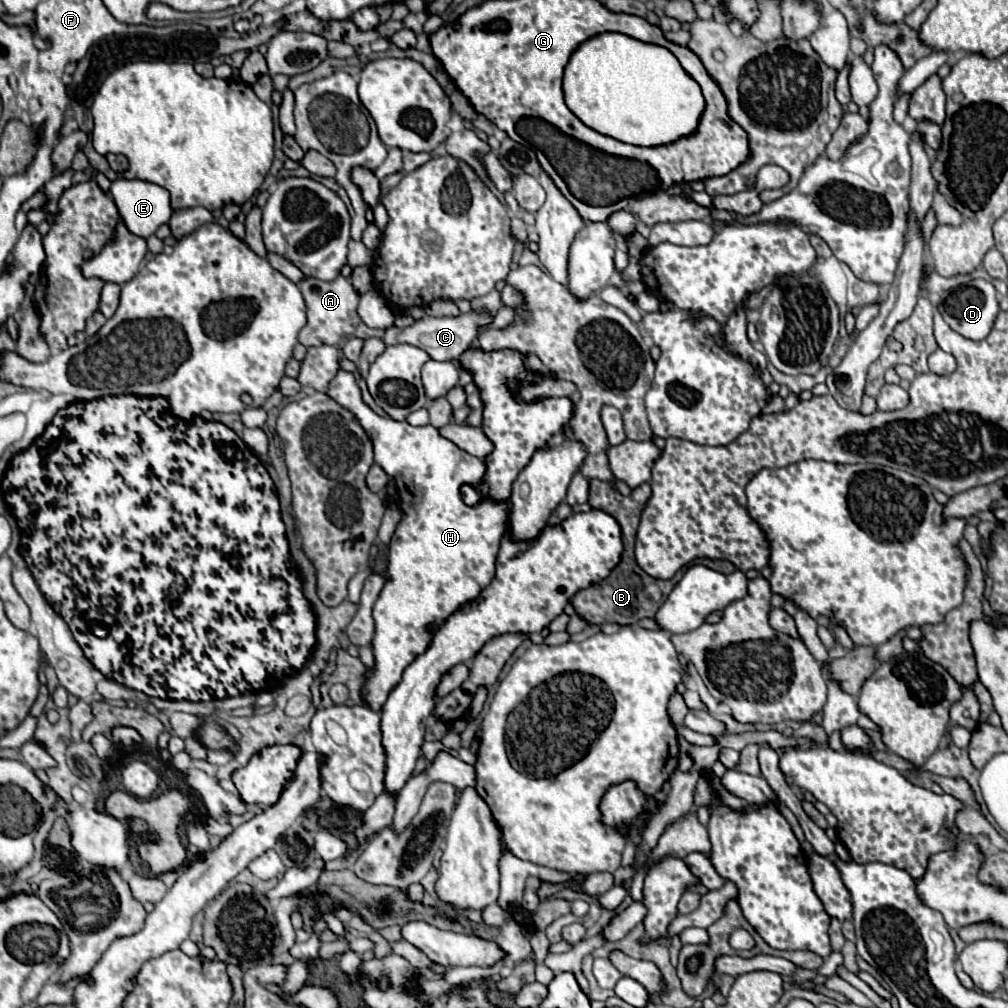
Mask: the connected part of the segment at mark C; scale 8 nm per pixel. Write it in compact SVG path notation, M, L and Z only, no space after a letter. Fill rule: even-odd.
M462 313L460 317L424 317L416 321L412 327L398 329L398 327L388 327L382 335L382 341L386 345L398 345L398 343L408 343L414 347L424 349L434 361L454 361L454 365L460 367L460 355L466 351L466 345L470 345L476 339L476 327L478 325L488 325L492 321L490 315L478 315L478 313Z

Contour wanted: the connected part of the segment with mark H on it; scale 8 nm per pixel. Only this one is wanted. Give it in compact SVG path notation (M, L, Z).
M340 369L328 387L328 395L358 417L360 425L366 429L368 437L374 443L374 461L396 481L400 497L398 507L402 511L402 519L392 535L386 581L378 601L374 603L374 667L366 669L362 685L364 705L368 709L374 709L376 713L382 713L382 705L386 703L390 689L394 689L394 685L402 681L402 673L414 661L414 657L422 655L430 647L436 629L446 621L446 617L450 617L450 613L458 611L462 605L466 605L466 601L478 597L478 593L492 581L496 555L500 549L500 541L508 529L512 505L510 501L490 501L490 497L482 497L478 505L466 505L460 497L460 487L482 485L482 477L486 475L486 463L462 451L450 439L442 437L440 431L432 425L414 427L406 421L394 421L390 417L376 415L368 405L364 405L352 373Z

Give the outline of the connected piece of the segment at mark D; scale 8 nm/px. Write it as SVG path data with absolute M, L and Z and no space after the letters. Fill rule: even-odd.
M974 279L968 285L962 285L954 291L950 291L942 301L940 301L940 313L944 317L944 321L962 337L972 339L972 341L982 341L994 327L994 321L998 317L998 297L996 297L996 289L990 281L984 279Z

